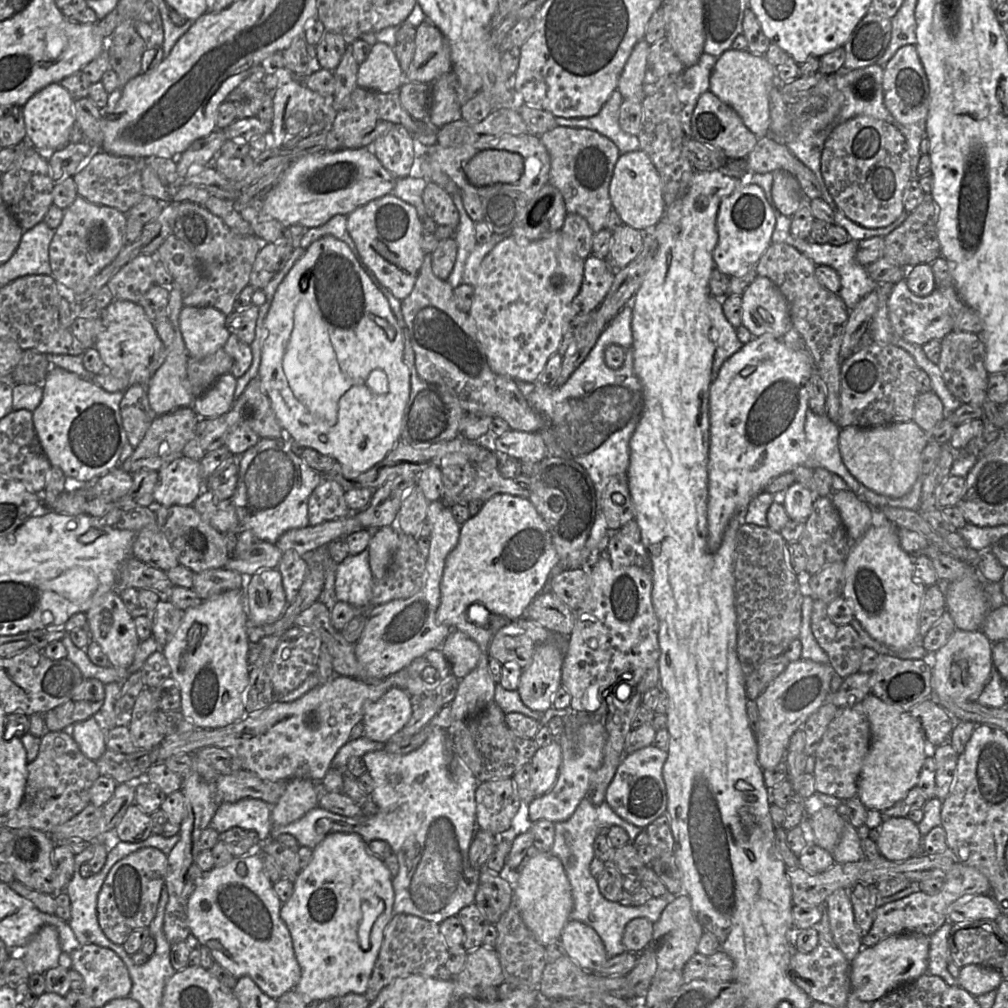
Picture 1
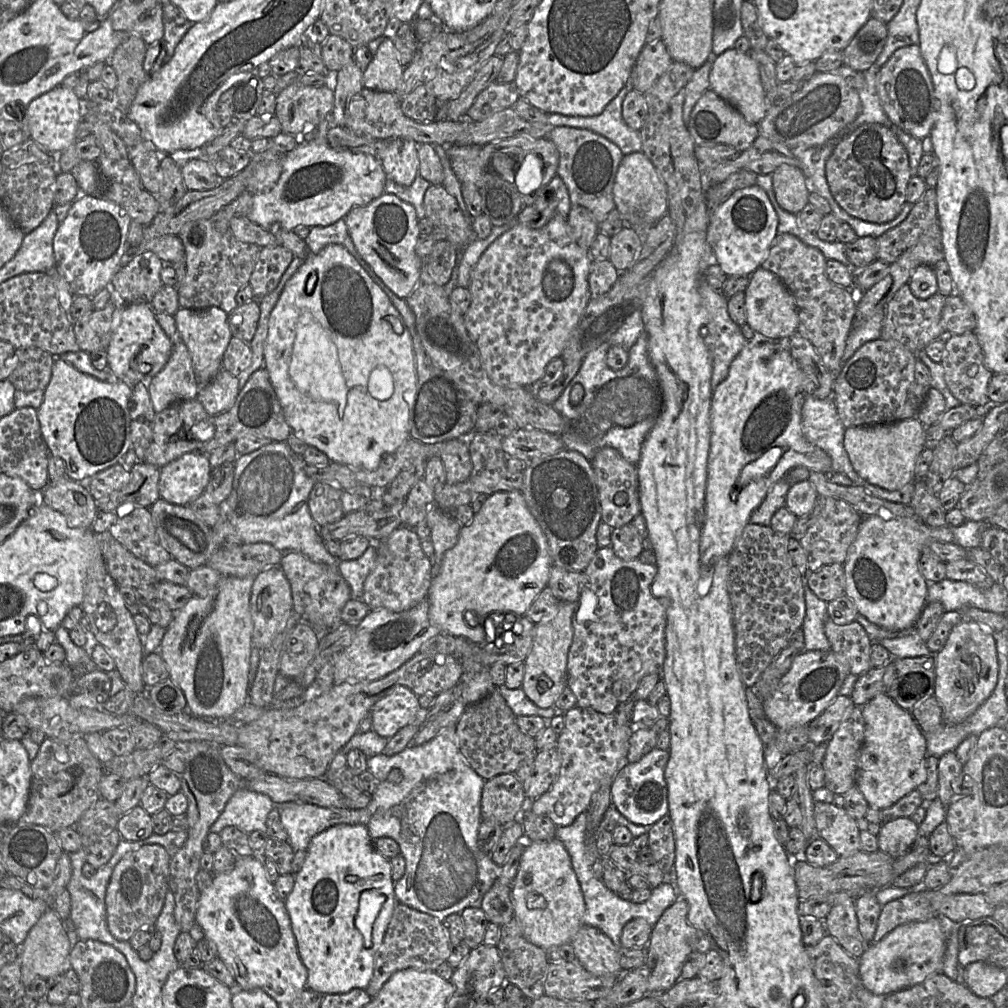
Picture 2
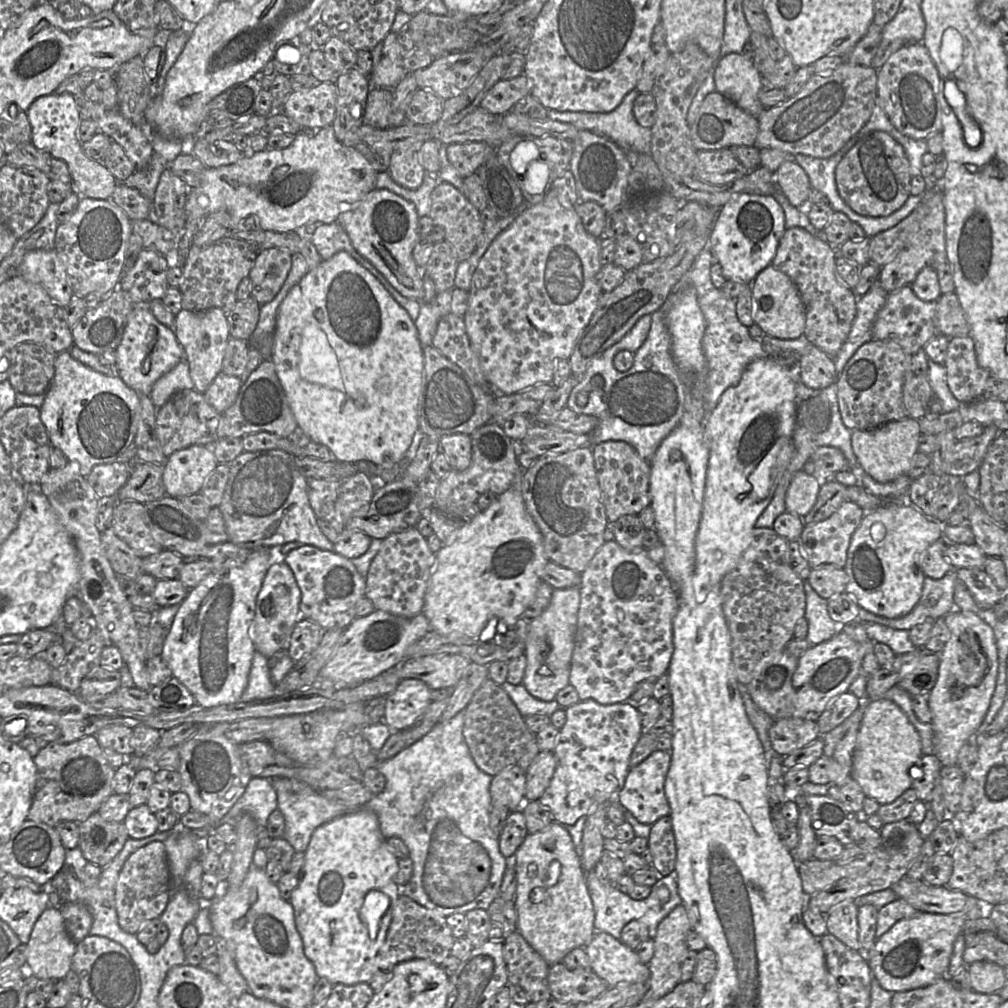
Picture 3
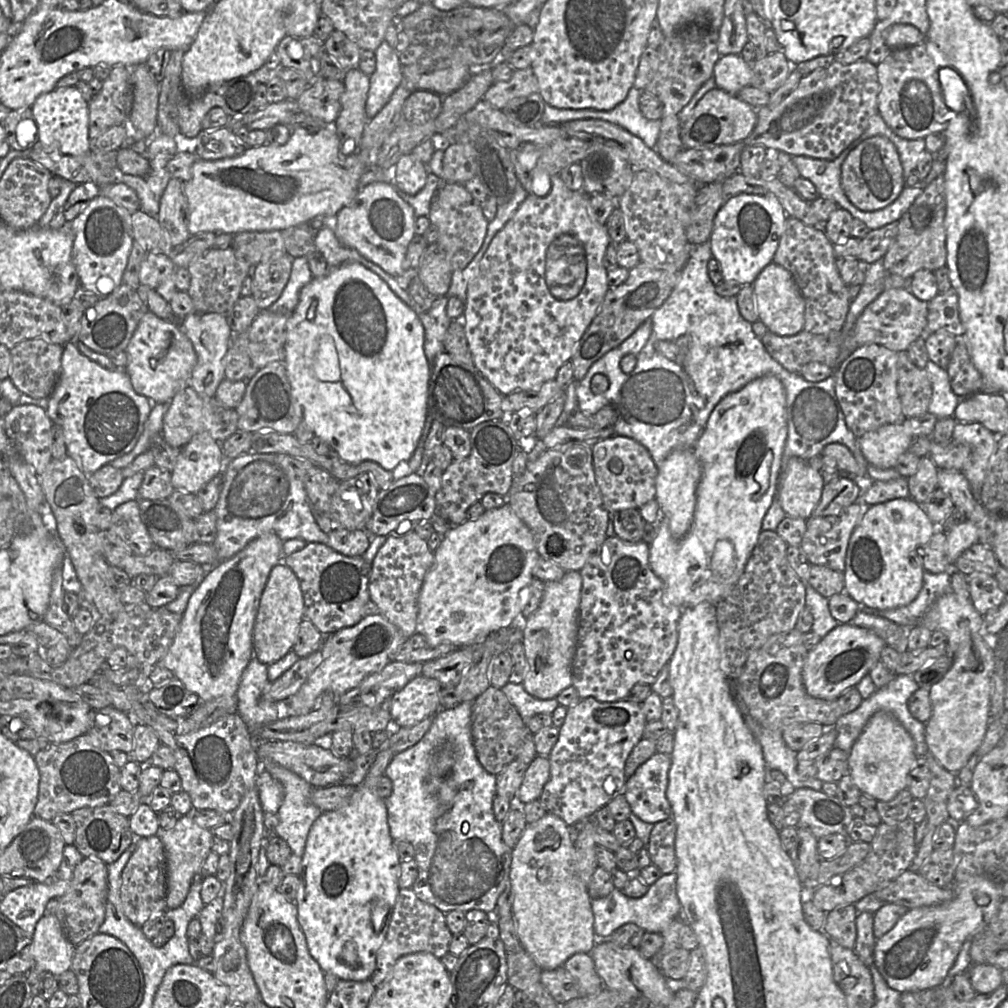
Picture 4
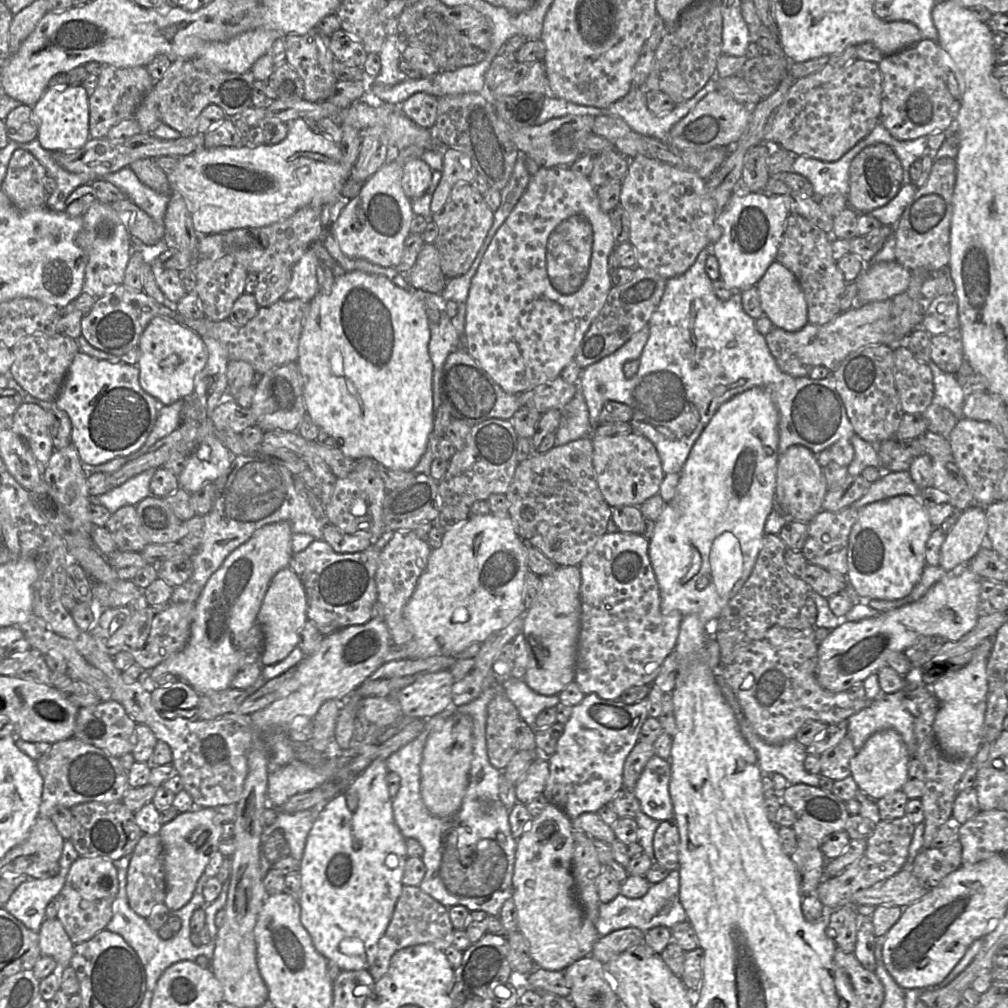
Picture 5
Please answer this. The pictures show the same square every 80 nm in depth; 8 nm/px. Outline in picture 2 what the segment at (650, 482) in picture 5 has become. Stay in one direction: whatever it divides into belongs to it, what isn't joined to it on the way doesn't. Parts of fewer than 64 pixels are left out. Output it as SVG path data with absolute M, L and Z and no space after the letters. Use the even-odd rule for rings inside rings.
M611 447L598 450L591 462L599 490L602 522L612 529L629 524L641 513L637 466L629 463L618 450Z

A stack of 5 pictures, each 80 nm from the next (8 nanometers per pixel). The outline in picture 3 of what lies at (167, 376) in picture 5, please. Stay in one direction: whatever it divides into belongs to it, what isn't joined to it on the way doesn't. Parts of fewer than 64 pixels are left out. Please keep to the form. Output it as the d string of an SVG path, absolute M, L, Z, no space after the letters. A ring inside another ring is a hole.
M135 306L131 311L115 353L117 375L129 388L144 395L149 395L154 383L185 358L174 330L157 321L148 306Z

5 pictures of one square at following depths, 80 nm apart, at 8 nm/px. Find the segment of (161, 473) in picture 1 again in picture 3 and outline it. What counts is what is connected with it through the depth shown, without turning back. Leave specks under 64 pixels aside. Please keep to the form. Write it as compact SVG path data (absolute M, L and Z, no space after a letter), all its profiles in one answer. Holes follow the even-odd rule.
M193 445L176 451L163 466L166 495L179 499L198 494L217 465L212 447Z

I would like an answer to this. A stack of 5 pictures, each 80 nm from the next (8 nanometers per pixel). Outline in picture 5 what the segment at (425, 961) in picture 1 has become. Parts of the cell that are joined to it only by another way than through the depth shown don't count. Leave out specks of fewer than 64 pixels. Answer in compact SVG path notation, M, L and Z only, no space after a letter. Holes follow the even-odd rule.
M404 886L397 901L389 926L378 942L378 953L369 972L378 982L390 968L392 957L399 950L421 944L431 944L439 950L446 950L453 942L454 928L449 909L423 892L419 886Z

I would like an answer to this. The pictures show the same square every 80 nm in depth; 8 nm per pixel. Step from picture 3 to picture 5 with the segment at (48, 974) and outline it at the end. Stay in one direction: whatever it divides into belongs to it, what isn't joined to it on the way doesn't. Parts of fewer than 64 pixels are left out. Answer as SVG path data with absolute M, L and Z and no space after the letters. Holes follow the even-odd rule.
M45 919L38 931L41 956L51 956L60 970L70 966L74 944L67 935L62 923L56 919Z

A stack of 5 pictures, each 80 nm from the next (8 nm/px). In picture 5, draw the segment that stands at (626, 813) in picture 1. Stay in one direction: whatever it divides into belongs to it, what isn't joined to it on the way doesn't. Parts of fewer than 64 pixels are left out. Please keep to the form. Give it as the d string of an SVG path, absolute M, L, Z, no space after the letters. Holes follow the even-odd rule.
M654 755L645 765L633 794L639 800L641 811L659 822L674 818L669 795L671 778L670 759Z

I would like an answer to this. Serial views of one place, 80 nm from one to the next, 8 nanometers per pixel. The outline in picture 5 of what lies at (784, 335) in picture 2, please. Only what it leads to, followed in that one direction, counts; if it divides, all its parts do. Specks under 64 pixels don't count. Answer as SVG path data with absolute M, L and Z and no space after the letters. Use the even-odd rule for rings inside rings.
M774 261L756 284L763 314L774 327L785 331L801 329L807 320L807 305L795 275Z

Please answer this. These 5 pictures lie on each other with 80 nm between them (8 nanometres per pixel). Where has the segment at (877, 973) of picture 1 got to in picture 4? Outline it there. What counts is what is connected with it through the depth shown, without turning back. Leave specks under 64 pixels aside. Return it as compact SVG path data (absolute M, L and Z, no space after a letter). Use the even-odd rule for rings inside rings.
M973 876L964 882L953 883L951 887L954 891L951 901L941 905L909 909L889 932L877 939L874 965L890 988L900 993L915 992L946 982L948 972L954 965L963 943L988 927L1004 900L1000 889L991 880L981 876Z

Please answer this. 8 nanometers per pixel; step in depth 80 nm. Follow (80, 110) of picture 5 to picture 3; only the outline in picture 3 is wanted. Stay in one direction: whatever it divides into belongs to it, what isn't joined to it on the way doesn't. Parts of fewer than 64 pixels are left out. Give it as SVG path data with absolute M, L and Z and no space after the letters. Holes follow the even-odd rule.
M53 92L37 98L28 108L27 117L31 124L31 142L52 157L63 160L70 171L73 192L79 198L110 200L118 182L102 161L87 157L82 143L77 138L77 129L81 122L80 111L75 97L70 93Z

